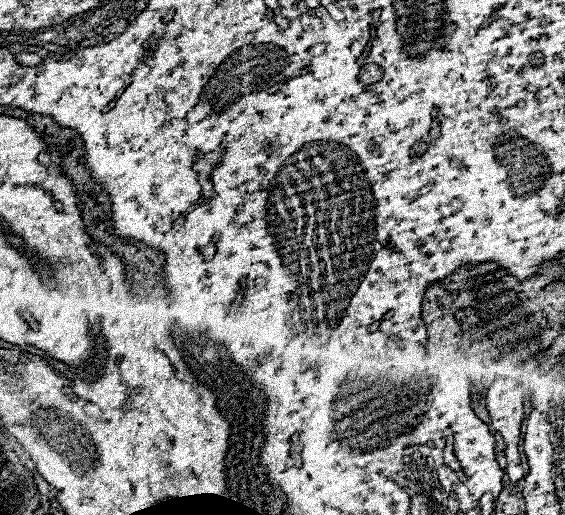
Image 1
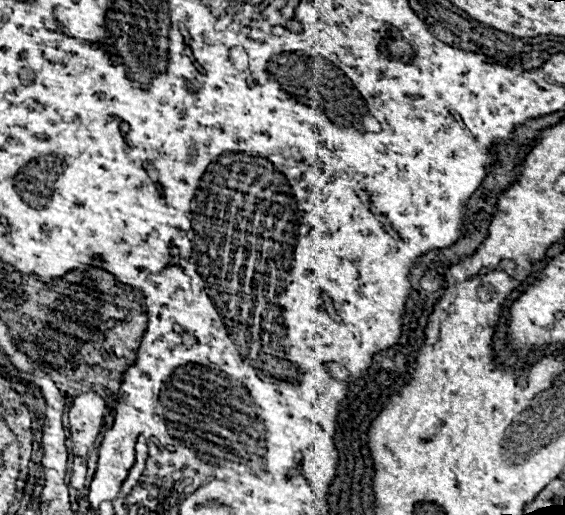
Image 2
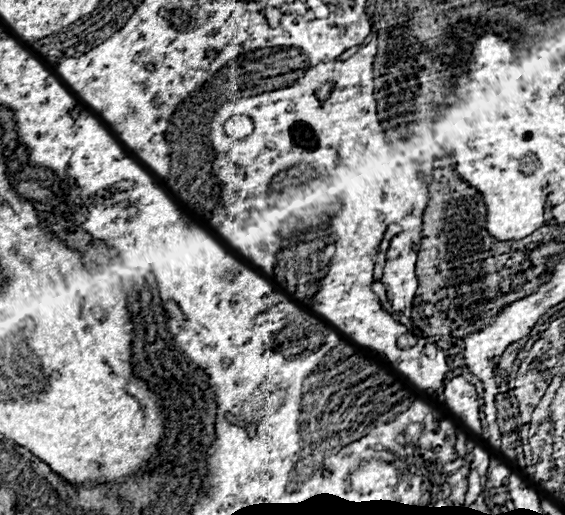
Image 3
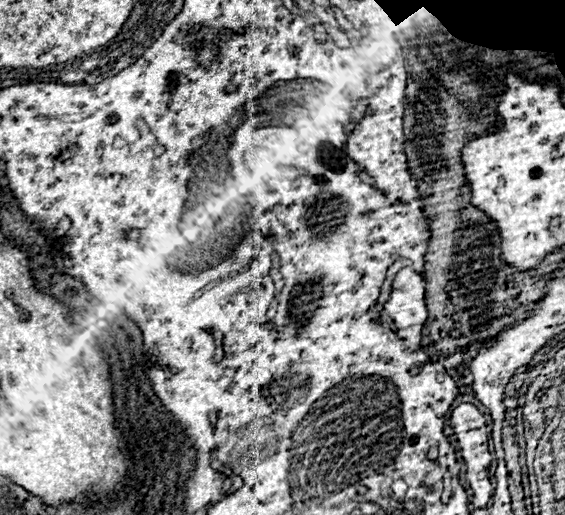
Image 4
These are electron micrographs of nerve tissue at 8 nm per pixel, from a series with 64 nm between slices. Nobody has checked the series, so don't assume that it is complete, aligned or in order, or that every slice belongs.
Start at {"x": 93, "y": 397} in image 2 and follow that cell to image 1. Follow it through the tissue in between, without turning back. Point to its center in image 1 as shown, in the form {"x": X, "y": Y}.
{"x": 506, "y": 404}

